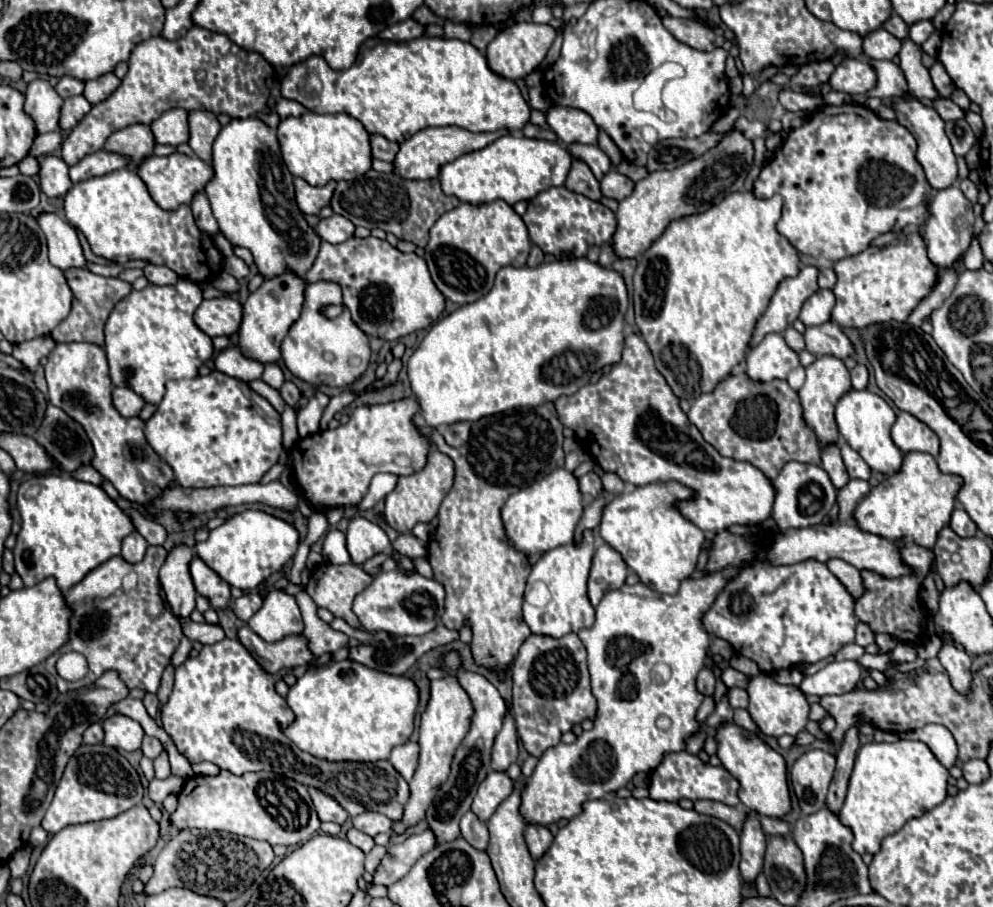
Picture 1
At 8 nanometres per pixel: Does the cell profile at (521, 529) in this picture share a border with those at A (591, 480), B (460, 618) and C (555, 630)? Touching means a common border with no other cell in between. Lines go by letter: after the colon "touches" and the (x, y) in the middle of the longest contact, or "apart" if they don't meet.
A: touches (580, 488)
B: touches (504, 504)
C: touches (556, 546)

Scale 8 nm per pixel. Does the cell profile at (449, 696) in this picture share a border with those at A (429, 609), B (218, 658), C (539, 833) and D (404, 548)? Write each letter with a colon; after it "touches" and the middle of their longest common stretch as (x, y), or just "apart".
A: apart
B: touches (405, 804)
C: apart
D: apart

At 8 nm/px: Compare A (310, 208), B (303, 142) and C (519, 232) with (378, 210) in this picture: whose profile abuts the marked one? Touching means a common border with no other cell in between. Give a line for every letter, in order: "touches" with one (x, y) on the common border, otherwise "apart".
A: touches (332, 193)
B: touches (355, 178)
C: touches (436, 221)

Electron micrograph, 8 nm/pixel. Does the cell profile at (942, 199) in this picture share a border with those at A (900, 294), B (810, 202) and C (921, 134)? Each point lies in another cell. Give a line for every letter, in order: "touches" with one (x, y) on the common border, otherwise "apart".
A: touches (928, 255)
B: touches (929, 208)
C: touches (946, 187)

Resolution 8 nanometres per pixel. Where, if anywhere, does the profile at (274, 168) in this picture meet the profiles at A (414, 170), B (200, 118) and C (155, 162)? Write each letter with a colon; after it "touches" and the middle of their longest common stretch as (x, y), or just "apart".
A: apart
B: touches (212, 144)
C: touches (212, 175)

